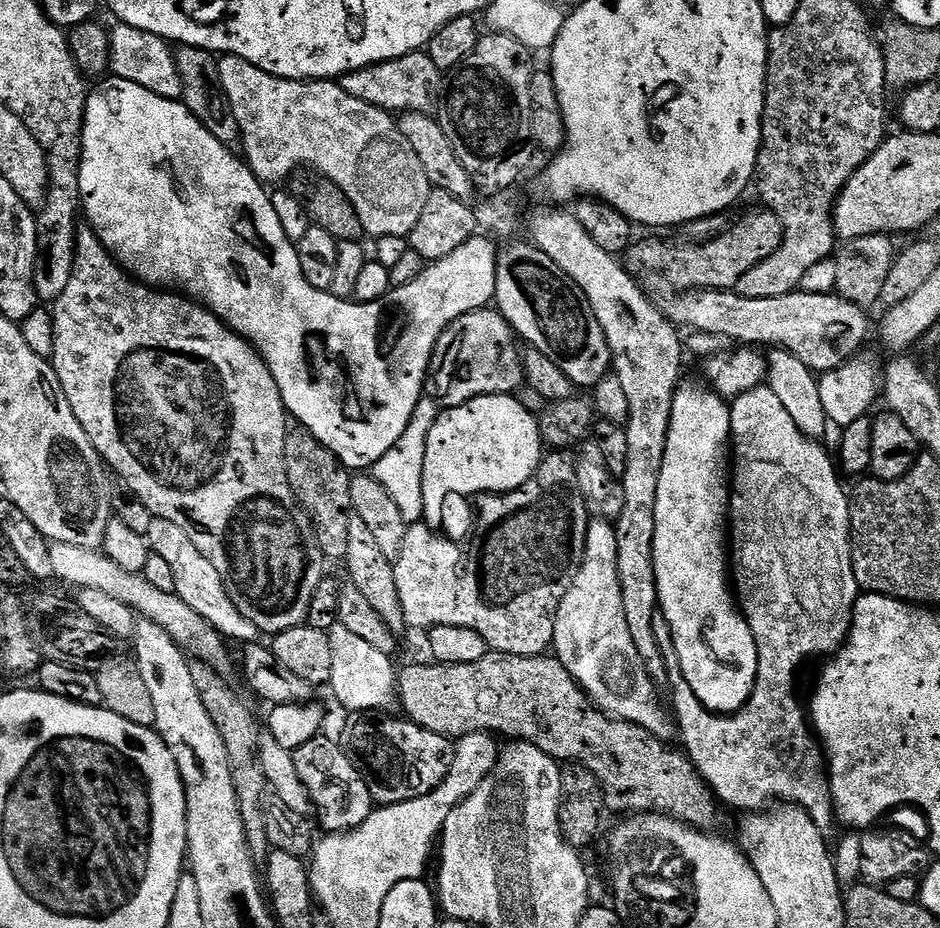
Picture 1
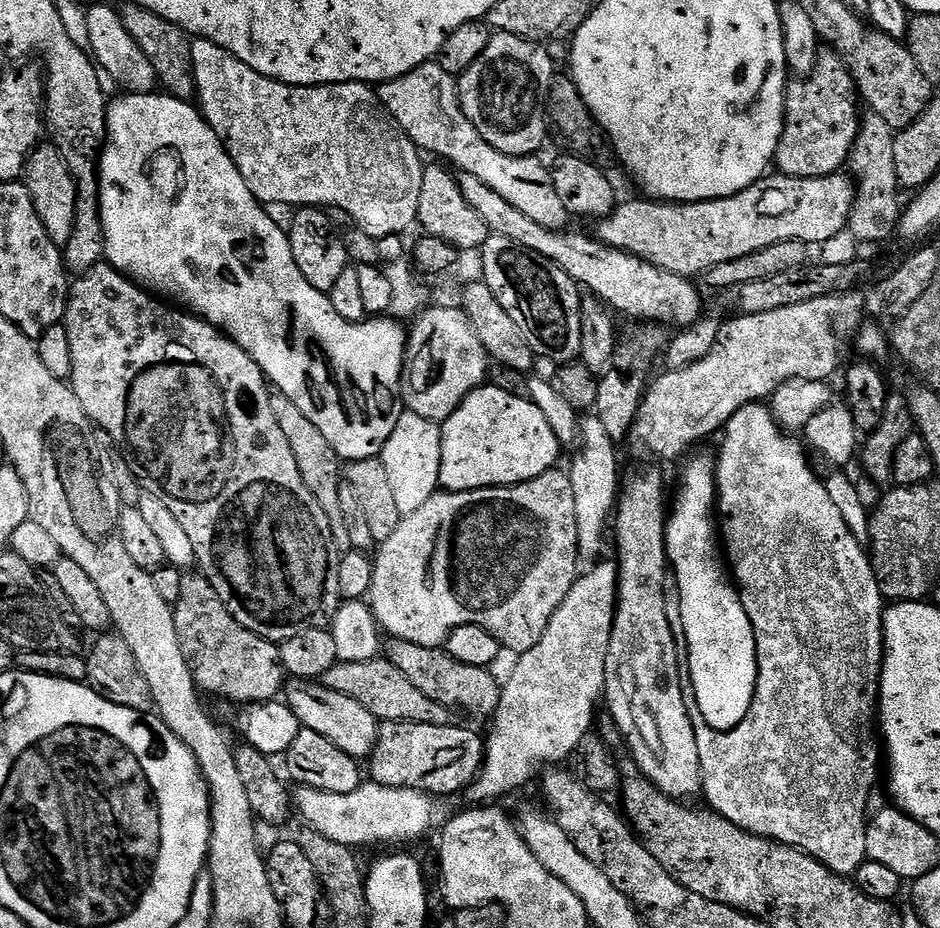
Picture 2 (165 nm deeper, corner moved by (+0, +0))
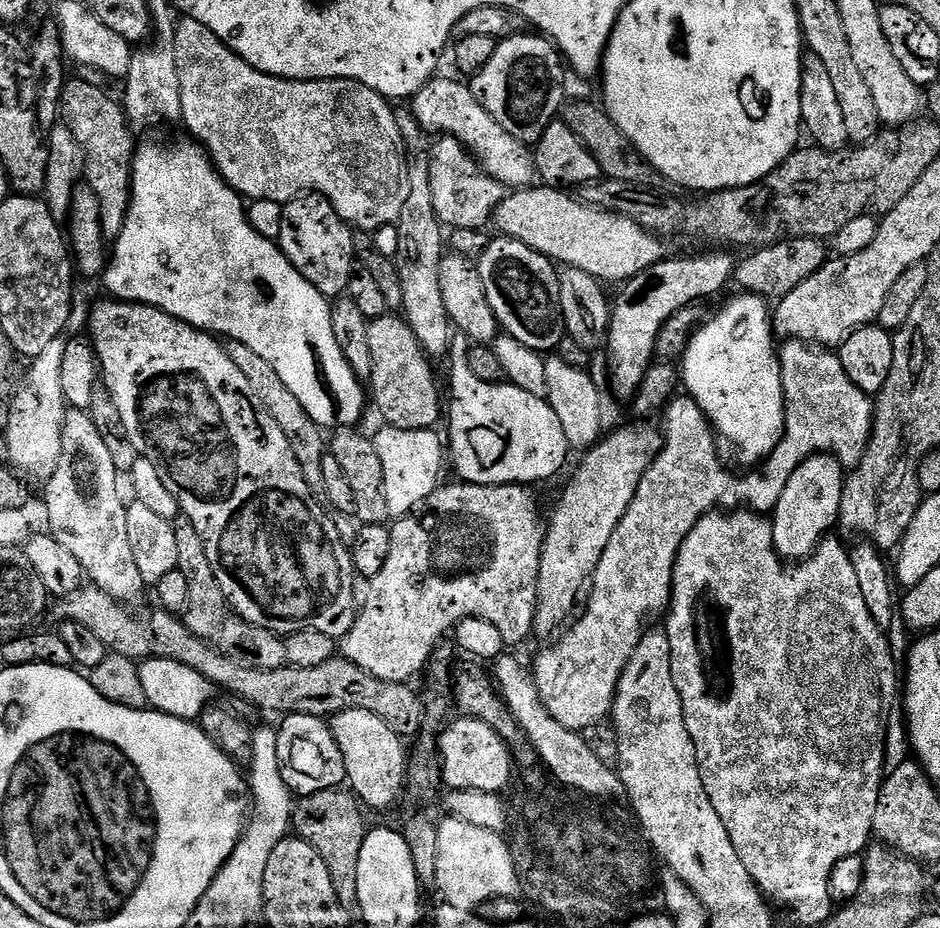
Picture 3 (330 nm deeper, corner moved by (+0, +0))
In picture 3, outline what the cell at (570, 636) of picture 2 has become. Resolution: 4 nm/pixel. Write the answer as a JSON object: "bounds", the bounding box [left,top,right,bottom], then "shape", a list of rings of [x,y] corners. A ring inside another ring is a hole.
{"bounds":[534,340,874,733],"shape":[[[800,340],[785,341],[779,353],[784,396],[784,432],[775,450],[759,470],[751,471],[754,473],[750,476],[728,476],[720,461],[720,452],[716,449],[718,437],[712,423],[704,417],[704,411],[691,396],[677,395],[663,409],[660,452],[650,470],[646,470],[638,486],[638,494],[634,494],[634,502],[630,502],[630,510],[626,510],[622,522],[618,522],[618,530],[614,530],[614,538],[610,538],[598,562],[586,596],[588,609],[584,613],[581,611],[580,621],[578,616],[575,623],[555,641],[557,644],[546,649],[536,660],[534,679],[538,694],[546,710],[550,710],[550,714],[556,716],[562,726],[583,733],[585,728],[601,723],[611,713],[618,682],[646,631],[644,619],[656,616],[659,612],[660,615],[667,613],[672,602],[672,575],[678,552],[684,539],[706,513],[739,508],[749,508],[758,514],[771,513],[775,511],[791,474],[810,457],[832,455],[845,468],[856,467],[864,457],[872,436],[874,404],[871,397],[858,390],[847,377],[839,355],[829,349],[804,344]]]}

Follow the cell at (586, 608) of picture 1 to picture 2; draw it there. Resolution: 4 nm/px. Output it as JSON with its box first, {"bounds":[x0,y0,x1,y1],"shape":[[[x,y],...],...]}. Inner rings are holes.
{"bounds":[570,414,622,553],"shape":[[[588,414],[580,422],[580,453],[572,460],[570,475],[574,486],[574,515],[578,517],[578,546],[581,553],[600,552],[604,548],[604,531],[609,531],[610,521],[618,503],[618,493],[622,480],[616,475],[620,472],[620,464],[616,461],[617,441],[606,434],[602,422],[594,414]]]}

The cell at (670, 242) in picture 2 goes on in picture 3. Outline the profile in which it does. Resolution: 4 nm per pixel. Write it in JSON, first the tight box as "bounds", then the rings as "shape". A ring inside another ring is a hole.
{"bounds":[494,186,666,286],"shape":[[[529,186],[509,191],[496,208],[494,224],[503,235],[530,246],[557,265],[586,270],[608,286],[623,285],[666,258],[665,241],[638,226],[638,222],[585,204],[558,188]]]}

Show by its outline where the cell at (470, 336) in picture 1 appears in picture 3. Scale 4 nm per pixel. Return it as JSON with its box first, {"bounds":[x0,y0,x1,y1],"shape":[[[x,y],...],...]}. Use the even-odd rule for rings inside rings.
{"bounds":[368,314,442,430],"shape":[[[389,314],[371,321],[368,333],[370,358],[374,358],[370,392],[376,395],[376,408],[384,415],[383,423],[402,430],[435,429],[442,420],[440,384],[432,373],[433,361],[420,349],[414,330],[399,315]]]}

